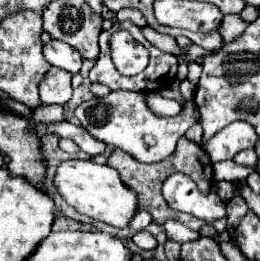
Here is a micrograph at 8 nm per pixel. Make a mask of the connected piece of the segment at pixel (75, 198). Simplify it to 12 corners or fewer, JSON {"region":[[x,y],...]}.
{"region":[[67,160],[55,186],[81,214],[129,228],[137,194],[119,172]]}

